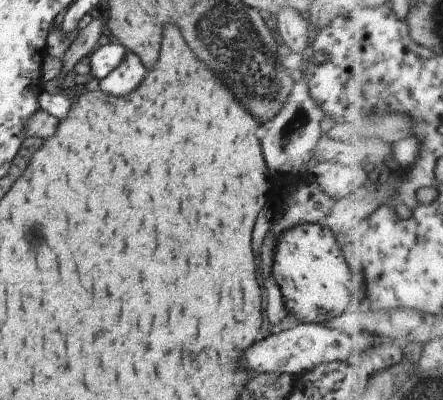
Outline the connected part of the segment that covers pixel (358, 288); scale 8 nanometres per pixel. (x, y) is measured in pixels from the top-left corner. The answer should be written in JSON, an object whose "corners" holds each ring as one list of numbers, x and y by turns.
{"corners":[[300,222,290,230,284,230,279,235,276,253,274,253,274,267,272,275,282,289,285,306,290,314,294,314,303,323,326,323,333,317,349,311,352,308,368,306,366,275,363,269,354,271,348,267,343,257,341,247,333,231,322,222]]}

